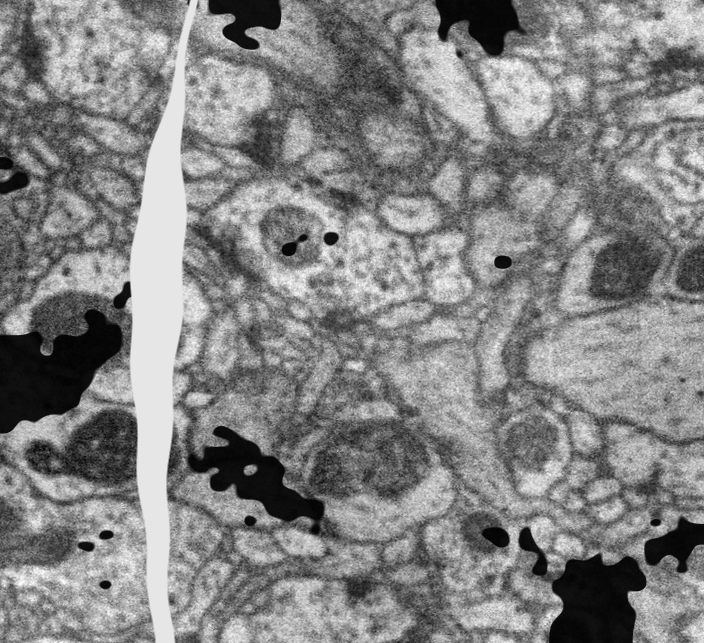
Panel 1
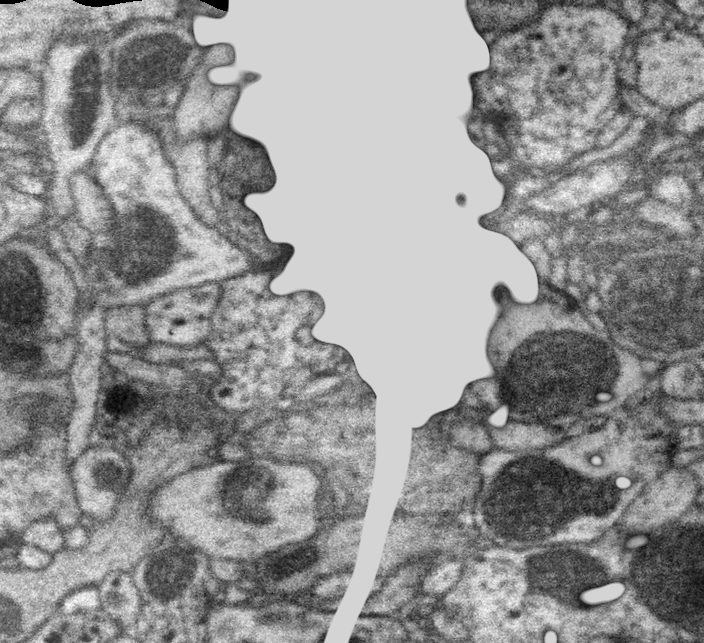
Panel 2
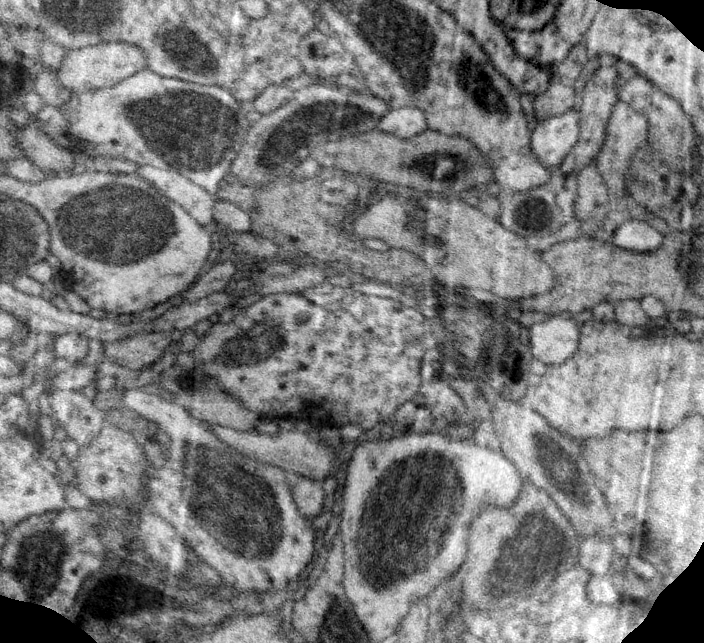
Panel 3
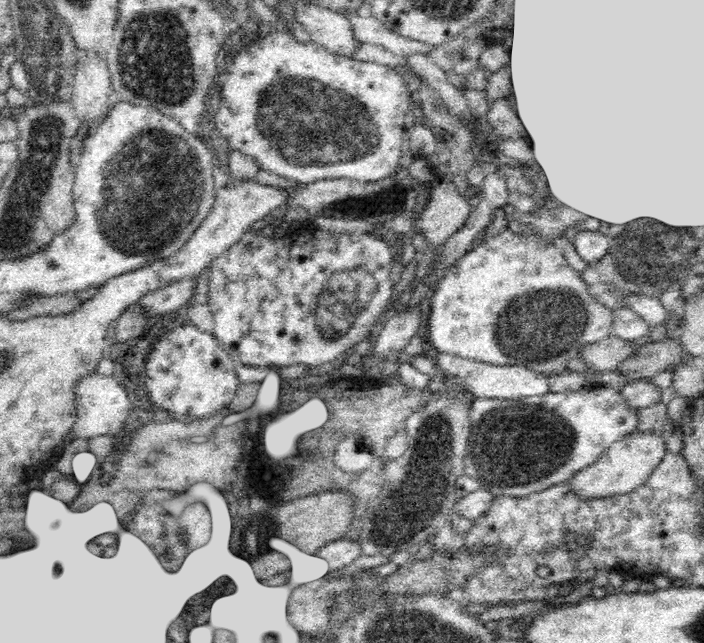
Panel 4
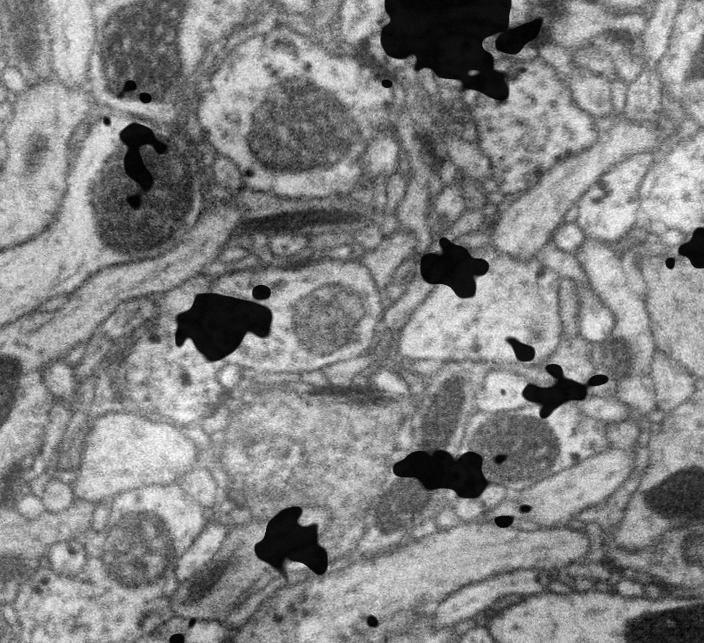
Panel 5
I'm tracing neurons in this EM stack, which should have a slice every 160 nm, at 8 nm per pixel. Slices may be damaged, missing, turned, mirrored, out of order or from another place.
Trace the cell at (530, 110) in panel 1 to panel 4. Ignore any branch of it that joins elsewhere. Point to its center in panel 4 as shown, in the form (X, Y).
(144, 185)

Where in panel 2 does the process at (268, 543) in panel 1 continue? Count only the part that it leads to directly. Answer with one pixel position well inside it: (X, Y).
(446, 575)

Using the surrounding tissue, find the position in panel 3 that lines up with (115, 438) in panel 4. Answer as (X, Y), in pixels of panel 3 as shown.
(566, 323)

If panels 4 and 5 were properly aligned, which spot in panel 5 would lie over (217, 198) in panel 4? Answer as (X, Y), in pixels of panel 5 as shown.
(217, 204)

